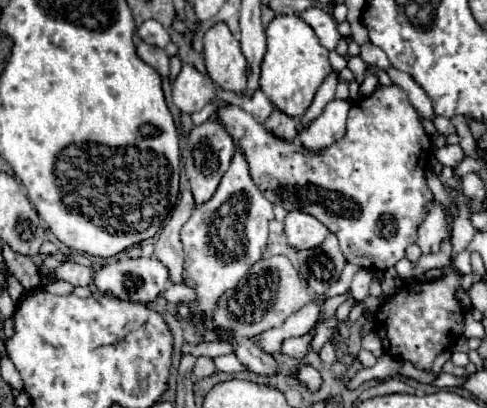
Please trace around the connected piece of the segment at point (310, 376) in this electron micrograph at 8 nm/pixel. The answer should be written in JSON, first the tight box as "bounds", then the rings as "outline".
{"bounds":[296,366,322,390],"outline":[[[300,366],[296,378],[298,378],[306,388],[310,388],[310,390],[318,390],[318,386],[322,384],[320,374],[318,374],[312,366]]]}

